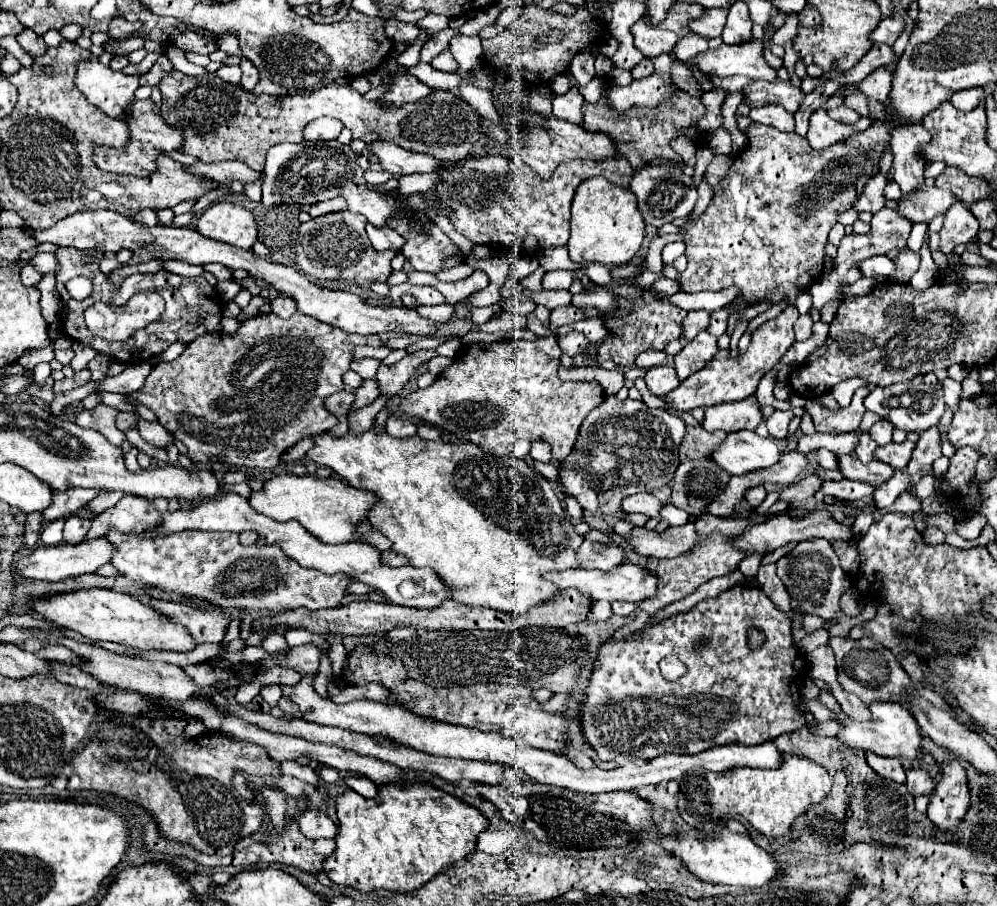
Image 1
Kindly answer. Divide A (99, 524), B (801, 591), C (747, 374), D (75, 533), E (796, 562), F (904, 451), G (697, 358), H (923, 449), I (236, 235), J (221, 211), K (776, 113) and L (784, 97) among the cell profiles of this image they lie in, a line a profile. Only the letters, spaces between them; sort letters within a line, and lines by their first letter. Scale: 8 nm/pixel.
A
B E
C
D
F
G
H
I J
K
L

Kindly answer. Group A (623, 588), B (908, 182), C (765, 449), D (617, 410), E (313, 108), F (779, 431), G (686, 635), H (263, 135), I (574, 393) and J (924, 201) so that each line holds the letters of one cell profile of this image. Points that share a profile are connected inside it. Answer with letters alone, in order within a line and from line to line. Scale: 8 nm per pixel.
A
B
C
D
E H
F
G
I
J

